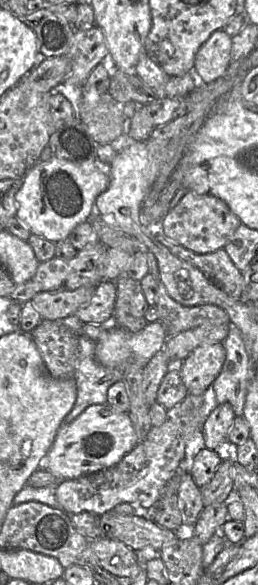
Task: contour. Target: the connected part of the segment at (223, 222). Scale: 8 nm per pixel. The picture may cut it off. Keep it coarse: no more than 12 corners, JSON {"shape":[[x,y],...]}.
{"shape":[[188,190],[159,232],[188,250],[224,249],[242,223]]}

